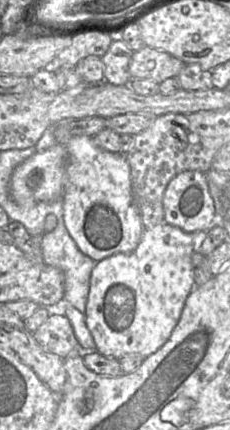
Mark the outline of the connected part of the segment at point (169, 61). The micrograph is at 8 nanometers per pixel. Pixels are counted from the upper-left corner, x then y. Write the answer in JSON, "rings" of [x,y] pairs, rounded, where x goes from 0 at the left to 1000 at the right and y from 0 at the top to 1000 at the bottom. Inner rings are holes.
{"rings":[[[622,107],[578,121],[561,170],[570,184],[648,184],[696,195],[730,181],[770,179],[800,151],[787,140],[704,116]]]}

